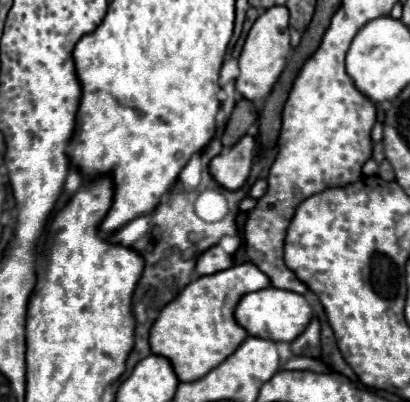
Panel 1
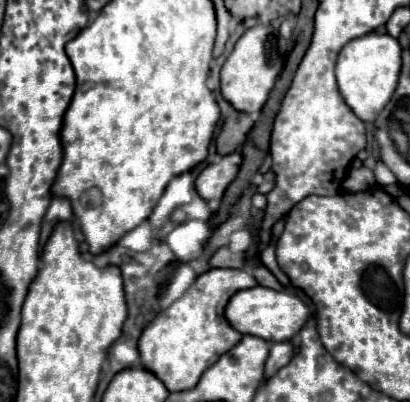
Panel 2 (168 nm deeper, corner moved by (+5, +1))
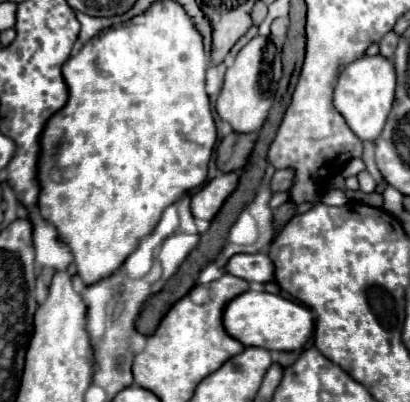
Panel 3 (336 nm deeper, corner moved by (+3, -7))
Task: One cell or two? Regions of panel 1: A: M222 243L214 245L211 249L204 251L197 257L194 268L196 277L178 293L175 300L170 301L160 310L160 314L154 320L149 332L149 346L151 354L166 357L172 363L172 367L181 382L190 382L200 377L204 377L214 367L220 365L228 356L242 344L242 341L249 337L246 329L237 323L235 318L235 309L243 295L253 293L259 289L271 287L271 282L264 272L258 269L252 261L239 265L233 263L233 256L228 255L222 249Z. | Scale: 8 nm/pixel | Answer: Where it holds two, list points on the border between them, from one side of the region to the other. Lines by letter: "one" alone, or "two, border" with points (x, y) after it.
A: two, border (233, 263), (222, 270), (196, 277)

